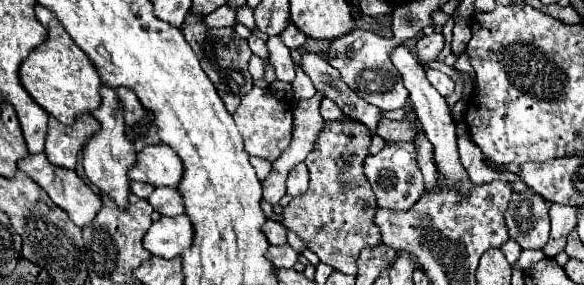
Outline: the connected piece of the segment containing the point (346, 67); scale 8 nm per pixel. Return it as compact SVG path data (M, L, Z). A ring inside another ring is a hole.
M354 28L350 34L332 40L328 48L328 64L332 64L340 72L342 80L358 96L362 96L362 100L366 100L368 104L380 110L396 110L402 108L409 98L409 92L401 82L400 72L390 62L390 52L396 44L400 44L398 38L384 40L374 32Z

